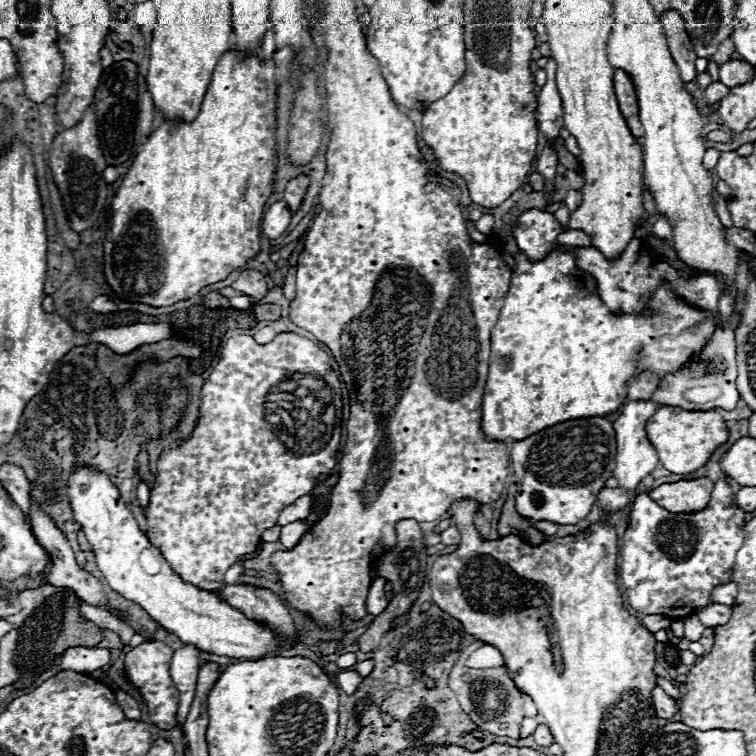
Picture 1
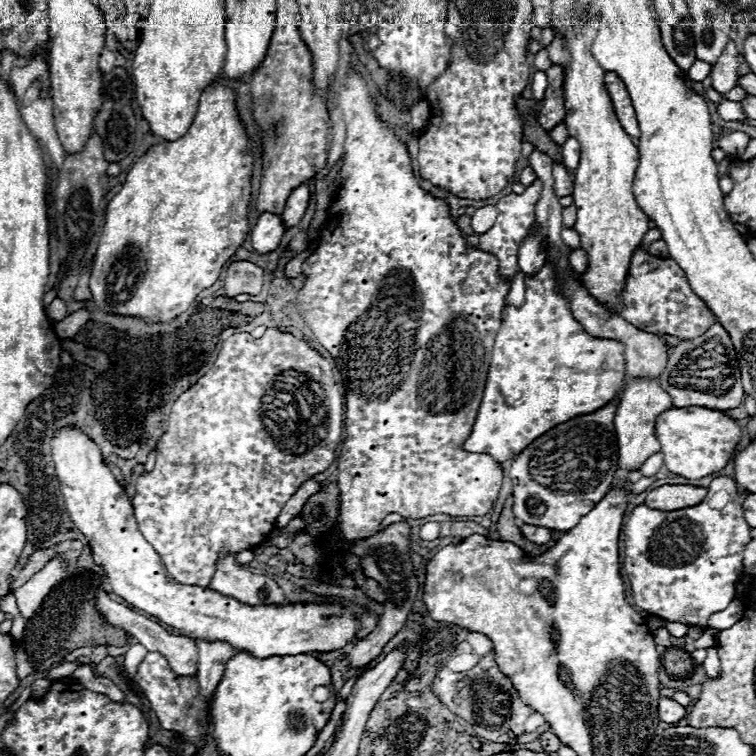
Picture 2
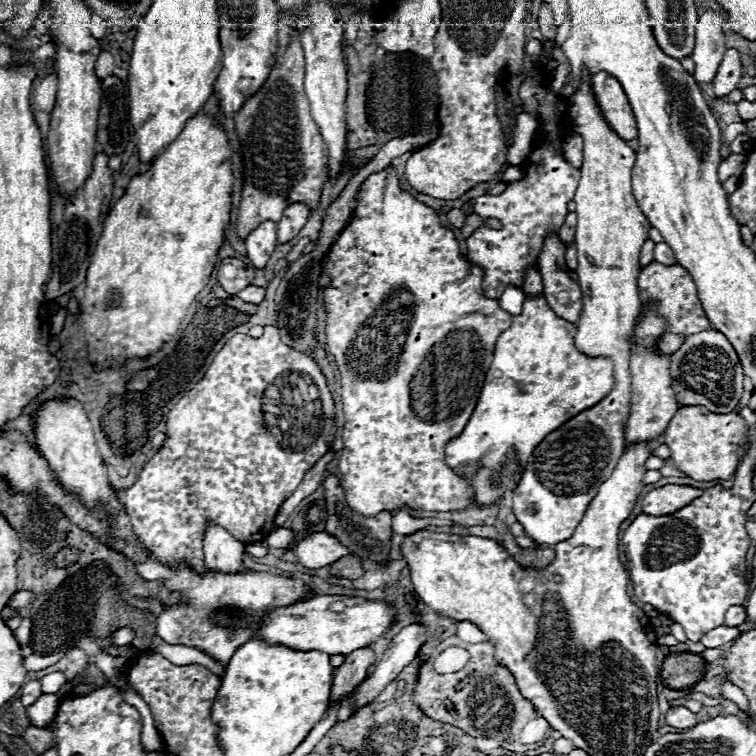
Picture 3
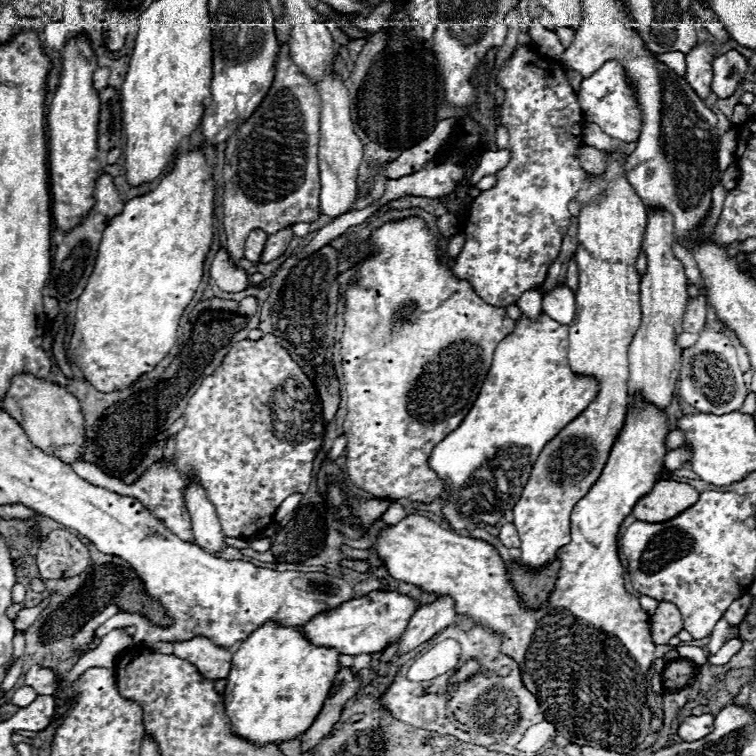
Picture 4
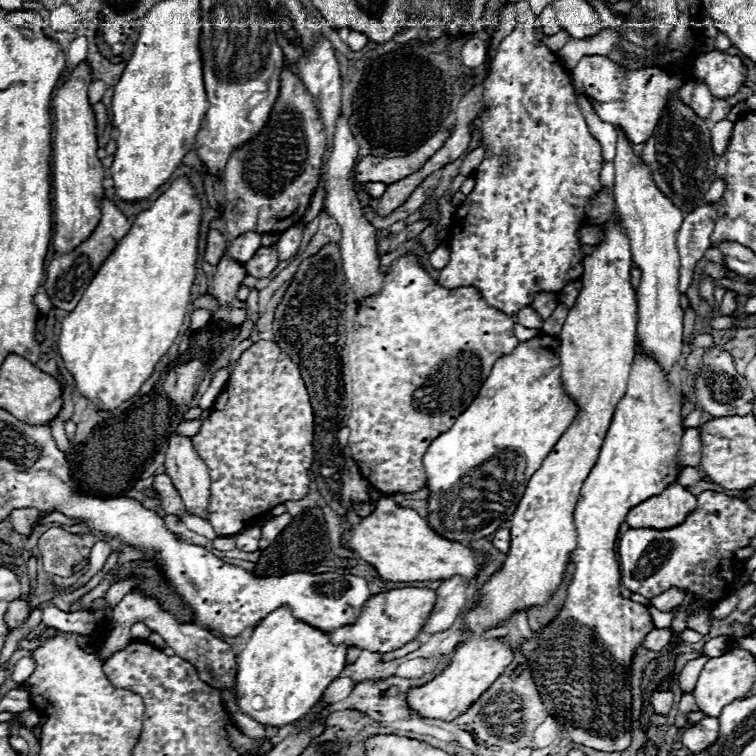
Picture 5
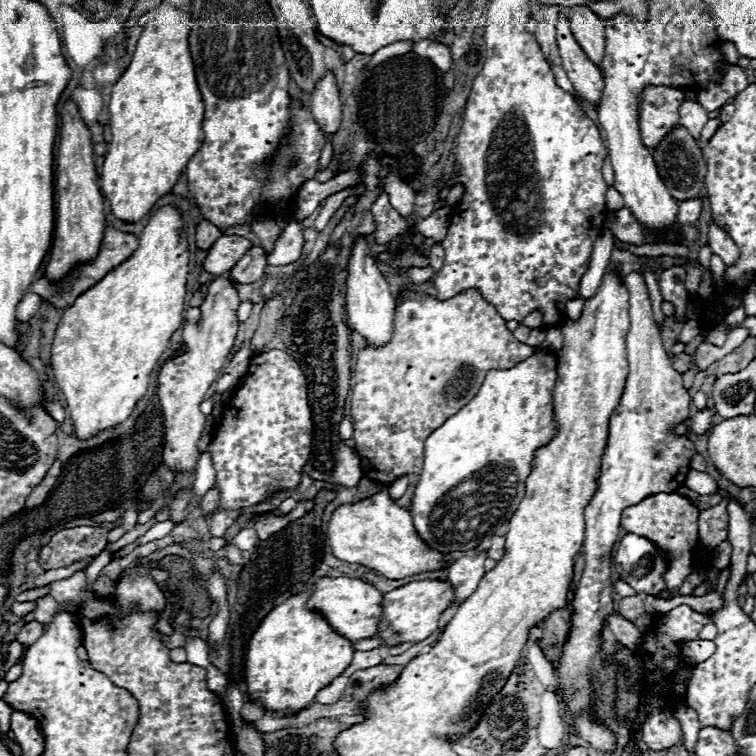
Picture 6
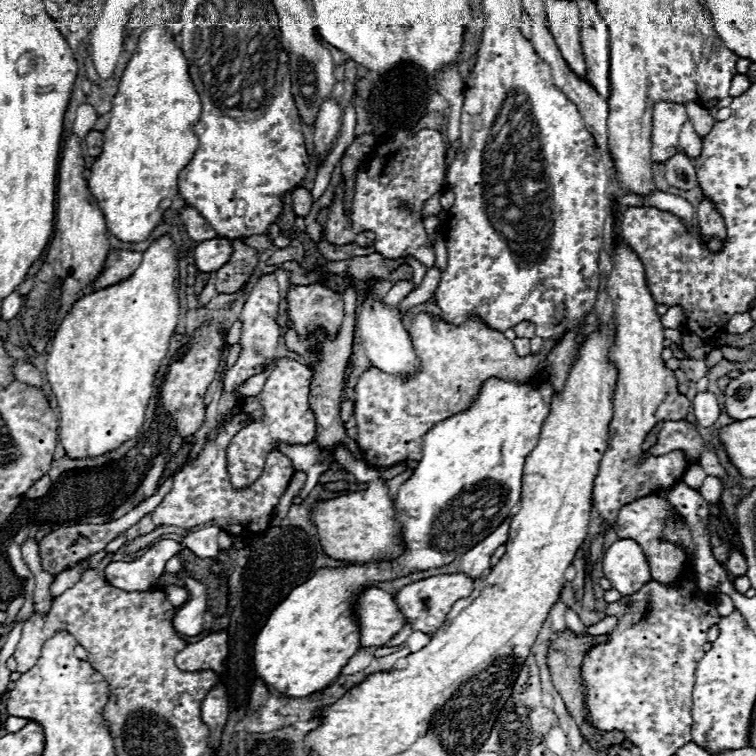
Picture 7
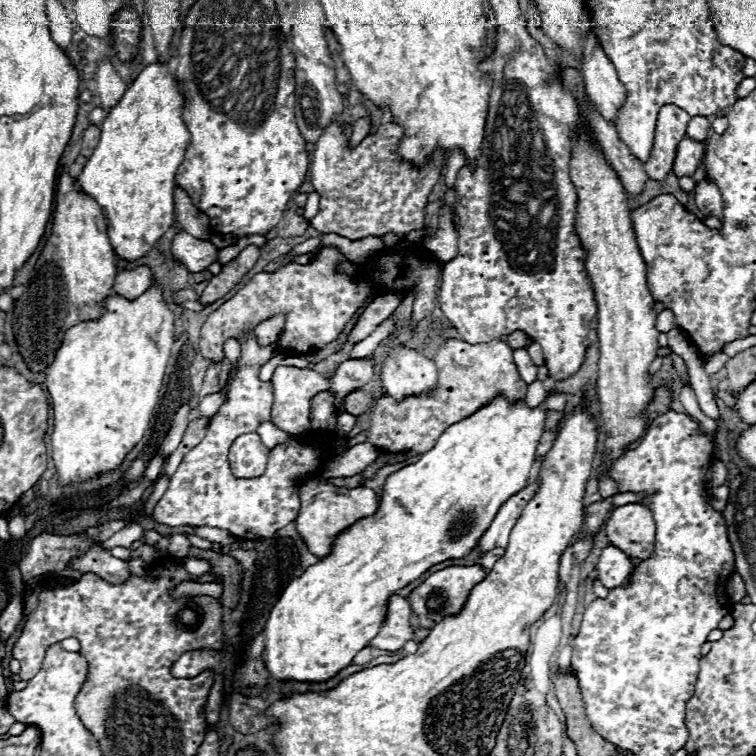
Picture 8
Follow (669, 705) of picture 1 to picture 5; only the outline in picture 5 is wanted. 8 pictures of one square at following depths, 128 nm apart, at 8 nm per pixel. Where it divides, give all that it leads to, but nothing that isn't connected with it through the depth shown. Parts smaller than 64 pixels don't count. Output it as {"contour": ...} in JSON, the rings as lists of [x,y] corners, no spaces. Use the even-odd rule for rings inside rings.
{"contour":[[[706,716],[706,718],[702,718],[698,724],[690,726],[690,728],[684,732],[682,742],[684,742],[684,746],[686,746],[690,752],[702,752],[702,750],[706,750],[710,744],[714,744],[714,740],[718,740],[718,730],[720,730],[718,718]]]}

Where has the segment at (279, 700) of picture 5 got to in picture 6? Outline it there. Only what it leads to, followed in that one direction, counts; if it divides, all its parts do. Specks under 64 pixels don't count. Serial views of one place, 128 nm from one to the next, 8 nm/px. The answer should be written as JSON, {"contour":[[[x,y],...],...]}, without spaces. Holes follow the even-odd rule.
{"contour":[[[302,592],[276,606],[250,640],[246,684],[250,696],[262,700],[266,710],[292,714],[306,708],[318,690],[338,678],[352,662],[352,642],[332,630],[320,612],[308,610],[308,598],[310,594]]]}

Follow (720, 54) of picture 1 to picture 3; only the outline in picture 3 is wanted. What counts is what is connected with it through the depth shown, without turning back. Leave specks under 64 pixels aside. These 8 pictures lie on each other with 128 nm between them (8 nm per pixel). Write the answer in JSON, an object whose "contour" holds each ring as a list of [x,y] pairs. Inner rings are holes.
{"contour":[[[730,48],[730,50],[724,54],[724,58],[722,58],[720,66],[718,66],[718,72],[716,72],[714,80],[712,80],[714,94],[716,94],[718,98],[722,98],[722,96],[730,94],[732,90],[736,90],[736,84],[738,84],[740,76],[742,76],[740,52],[734,50],[734,48]]]}

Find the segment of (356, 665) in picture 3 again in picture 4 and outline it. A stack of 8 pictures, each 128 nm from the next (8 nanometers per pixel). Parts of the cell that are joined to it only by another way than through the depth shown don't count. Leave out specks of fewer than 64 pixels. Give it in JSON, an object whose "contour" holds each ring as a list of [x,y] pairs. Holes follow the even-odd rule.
{"contour":[[[344,668],[336,674],[334,686],[330,688],[328,698],[324,700],[322,712],[316,716],[314,724],[300,736],[302,752],[308,752],[310,748],[314,748],[332,730],[332,726],[340,720],[340,712],[342,712],[344,704],[356,694],[358,686],[360,686],[358,674],[354,674],[350,668]]]}

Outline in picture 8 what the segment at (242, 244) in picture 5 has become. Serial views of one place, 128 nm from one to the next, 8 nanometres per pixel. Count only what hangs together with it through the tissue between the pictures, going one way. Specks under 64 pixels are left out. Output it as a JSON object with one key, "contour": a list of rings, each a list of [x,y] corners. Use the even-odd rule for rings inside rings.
{"contour":[[[178,232],[172,238],[170,252],[172,252],[172,258],[178,260],[182,266],[186,266],[190,272],[202,272],[212,262],[218,260],[214,244],[206,240],[198,240],[186,232]]]}

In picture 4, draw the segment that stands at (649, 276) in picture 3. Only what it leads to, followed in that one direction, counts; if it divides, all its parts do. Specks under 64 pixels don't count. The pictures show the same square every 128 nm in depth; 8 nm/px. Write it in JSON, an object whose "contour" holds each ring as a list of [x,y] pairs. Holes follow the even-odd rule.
{"contour":[[[700,294],[696,300],[688,300],[684,312],[684,330],[702,332],[706,324],[706,298]]]}

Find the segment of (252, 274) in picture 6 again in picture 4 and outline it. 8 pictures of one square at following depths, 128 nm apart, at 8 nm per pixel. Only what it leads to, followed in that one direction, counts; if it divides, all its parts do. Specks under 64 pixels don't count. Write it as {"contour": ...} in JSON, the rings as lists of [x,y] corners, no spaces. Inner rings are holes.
{"contour":[[[290,226],[280,230],[280,232],[276,232],[276,234],[272,234],[272,236],[268,236],[266,246],[262,250],[262,256],[260,256],[260,264],[268,264],[268,262],[280,258],[286,252],[286,248],[288,248],[292,238],[294,236],[292,236],[292,228]]]}

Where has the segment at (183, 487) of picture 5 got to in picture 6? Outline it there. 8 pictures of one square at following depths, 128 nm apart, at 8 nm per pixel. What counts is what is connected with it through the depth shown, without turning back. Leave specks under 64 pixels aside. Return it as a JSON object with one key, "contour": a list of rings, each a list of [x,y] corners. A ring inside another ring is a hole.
{"contour":[[[218,276],[210,288],[202,310],[202,320],[198,324],[184,324],[182,340],[188,346],[188,352],[178,356],[176,360],[168,360],[160,374],[158,374],[158,398],[164,414],[164,462],[172,472],[190,474],[196,468],[200,458],[198,442],[204,432],[206,416],[200,412],[200,404],[208,388],[218,380],[220,370],[232,350],[236,332],[238,332],[238,310],[240,298],[236,294],[236,286],[228,280]]]}

